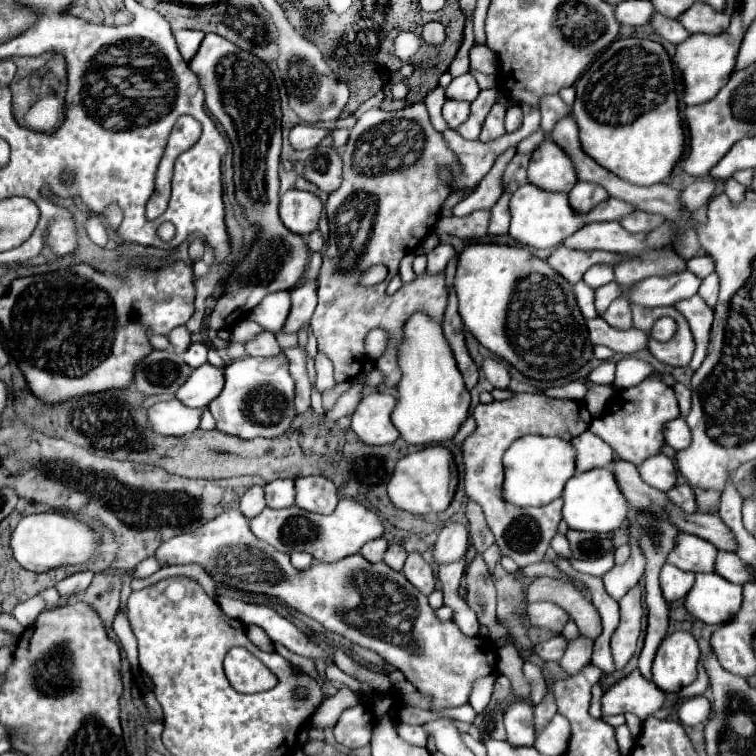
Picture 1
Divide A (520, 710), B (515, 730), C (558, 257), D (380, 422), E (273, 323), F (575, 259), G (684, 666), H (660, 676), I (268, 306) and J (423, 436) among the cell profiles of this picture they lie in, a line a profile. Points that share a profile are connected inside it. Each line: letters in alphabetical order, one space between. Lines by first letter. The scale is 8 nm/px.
A B
C F
D
E I
G H
J

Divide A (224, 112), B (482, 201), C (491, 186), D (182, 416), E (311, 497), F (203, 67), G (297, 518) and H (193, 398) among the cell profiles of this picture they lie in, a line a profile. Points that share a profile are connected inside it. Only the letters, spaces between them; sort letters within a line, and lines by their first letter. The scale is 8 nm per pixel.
A F
B C
D
E
G
H

